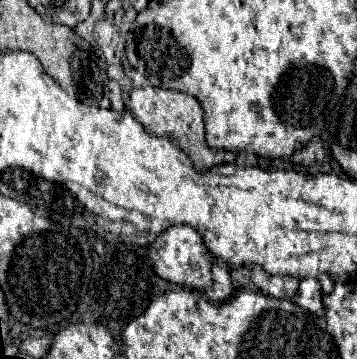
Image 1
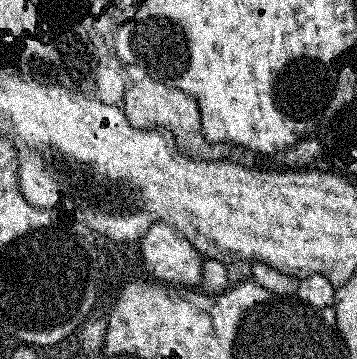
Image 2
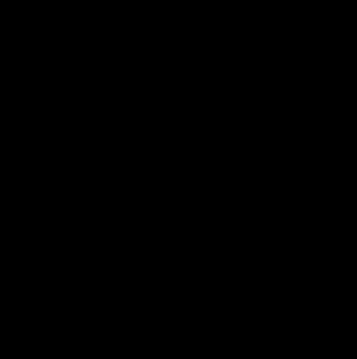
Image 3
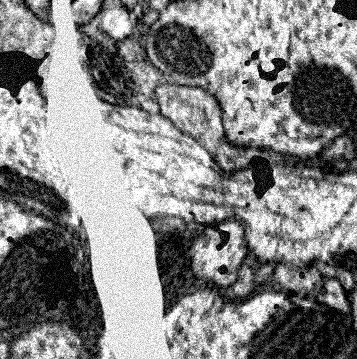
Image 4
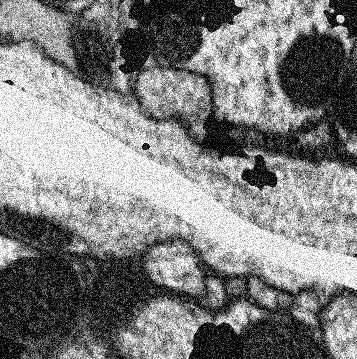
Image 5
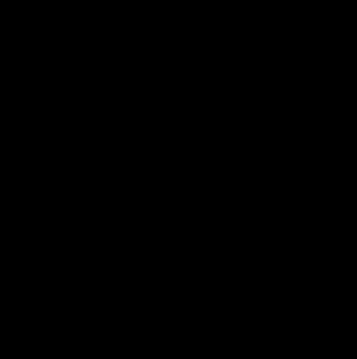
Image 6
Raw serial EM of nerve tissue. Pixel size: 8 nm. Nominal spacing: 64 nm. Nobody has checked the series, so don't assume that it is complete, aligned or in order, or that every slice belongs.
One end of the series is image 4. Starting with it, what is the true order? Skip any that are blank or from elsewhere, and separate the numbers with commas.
4, 1, 5, 2

